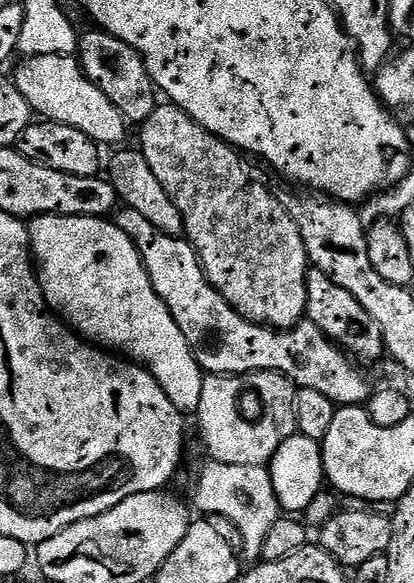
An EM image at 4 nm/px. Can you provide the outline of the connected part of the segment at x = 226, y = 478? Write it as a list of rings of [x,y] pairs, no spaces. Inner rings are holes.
[[[211,460],[199,472],[195,480],[195,504],[200,513],[207,516],[223,516],[233,522],[239,531],[241,552],[248,561],[255,562],[261,557],[261,546],[265,546],[265,534],[281,515],[277,494],[273,490],[271,473],[266,467],[229,466],[225,462]]]

